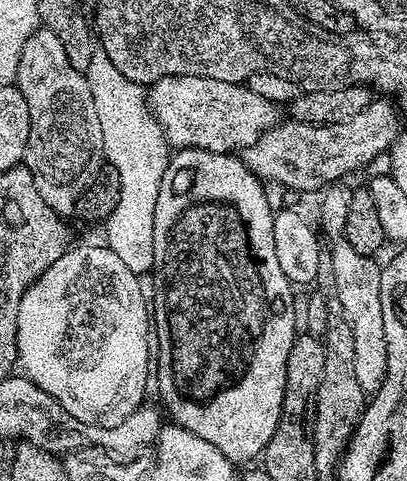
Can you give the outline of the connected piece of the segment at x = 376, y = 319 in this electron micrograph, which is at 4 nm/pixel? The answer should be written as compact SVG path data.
M345 238L338 239L330 249L333 260L339 260L339 252L343 252L343 260L347 260L347 268L343 268L343 264L339 264L339 268L333 268L335 276L339 276L335 278L337 293L341 306L343 306L344 316L353 330L355 378L365 393L373 394L380 388L387 372L384 319L381 311L380 274L382 267L374 257L358 254L353 246L349 246Z

